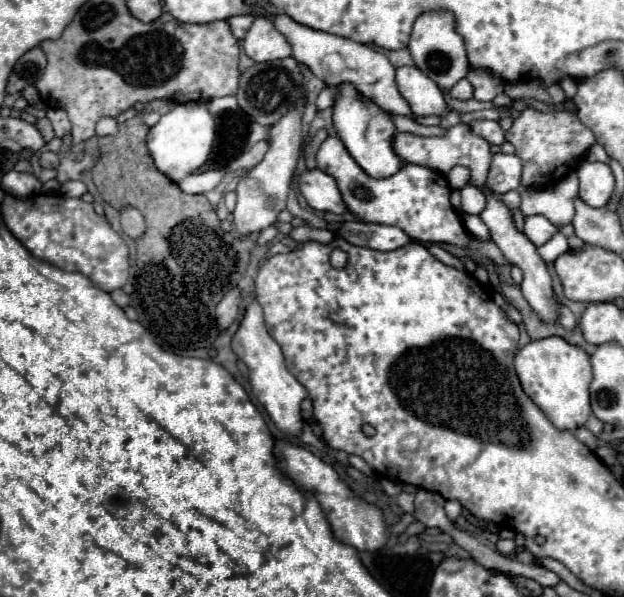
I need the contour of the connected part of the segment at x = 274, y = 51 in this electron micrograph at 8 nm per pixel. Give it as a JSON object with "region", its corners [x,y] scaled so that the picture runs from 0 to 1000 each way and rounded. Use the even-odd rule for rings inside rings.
{"region":[[[428,28],[409,32],[409,39],[389,65],[389,82],[412,106],[457,99],[466,92],[466,75],[460,72],[457,59],[447,55]]]}

